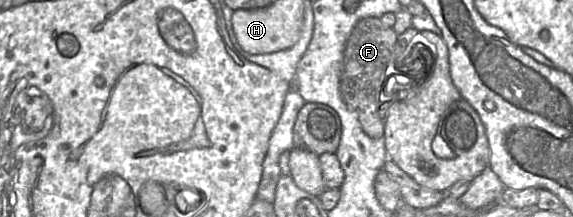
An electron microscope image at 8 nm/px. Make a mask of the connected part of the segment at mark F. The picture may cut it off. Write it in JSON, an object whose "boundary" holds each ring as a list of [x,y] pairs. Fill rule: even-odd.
{"boundary":[[[379,18],[361,19],[353,28],[345,46],[340,76],[340,95],[347,107],[354,111],[363,131],[373,139],[384,137],[384,121],[378,115],[378,101],[384,73],[394,51],[398,35]]]}

